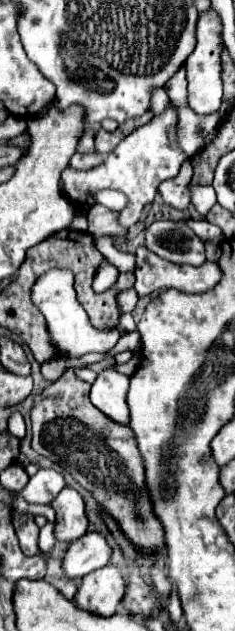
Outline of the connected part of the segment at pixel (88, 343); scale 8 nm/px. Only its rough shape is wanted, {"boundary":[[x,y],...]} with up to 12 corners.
{"boundary":[[53,268],[30,298],[68,358],[108,352],[120,332],[92,328],[74,274]]}

